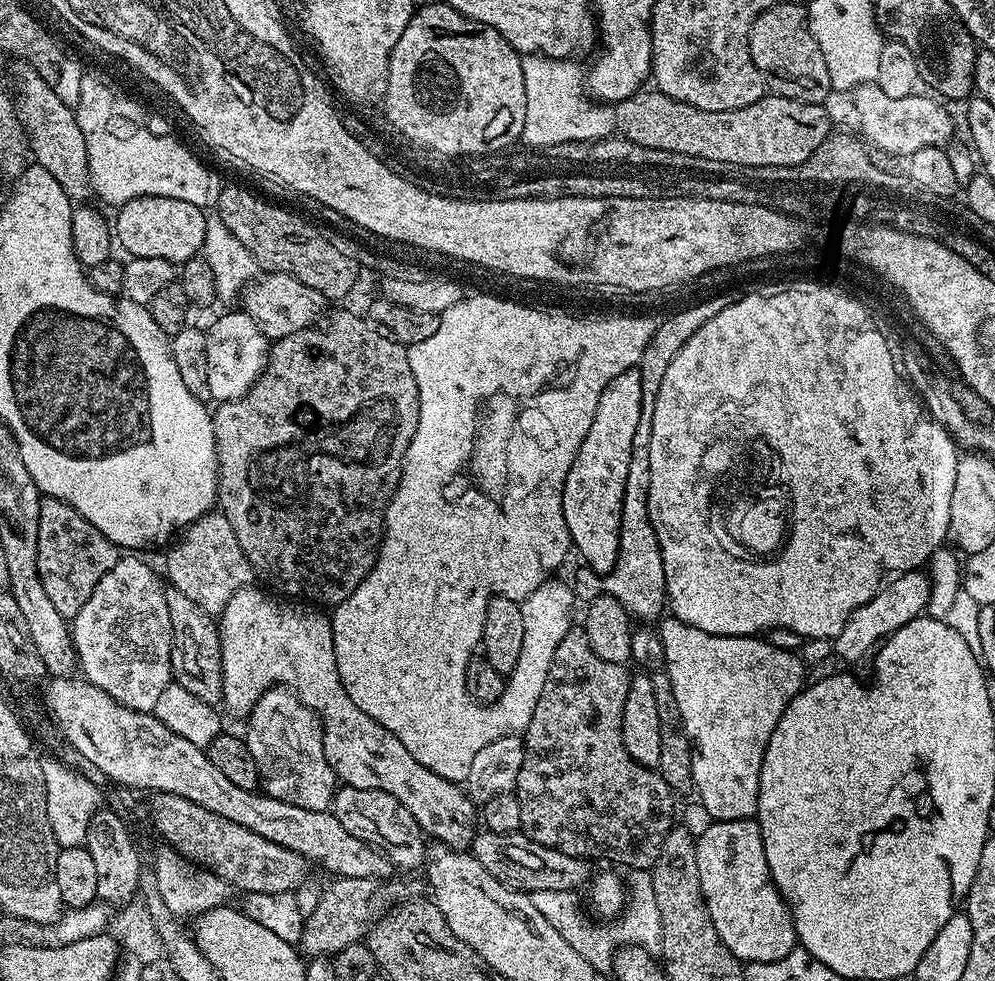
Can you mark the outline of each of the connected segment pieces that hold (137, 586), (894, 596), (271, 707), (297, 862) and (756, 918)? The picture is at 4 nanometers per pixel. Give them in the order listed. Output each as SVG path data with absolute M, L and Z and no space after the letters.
M128 554L125 558L117 559L116 564L102 578L102 582L98 582L98 586L94 586L94 594L90 594L90 598L86 598L86 606L82 606L82 610L78 610L76 616L71 617L70 627L72 630L72 645L76 648L76 659L78 661L79 671L82 673L83 679L89 680L94 686L98 686L98 690L106 690L106 694L110 694L110 698L114 698L122 706L126 706L130 710L138 710L139 712L153 713L157 705L158 698L161 697L162 690L167 688L168 684L173 683L172 674L172 631L170 630L170 609L166 606L166 587L165 581L156 577L156 572L144 560L139 560L139 555Z
M920 570L907 572L890 581L870 602L866 602L865 606L860 606L850 614L846 625L833 639L833 653L842 656L850 664L856 664L869 651L870 654L878 643L925 613L930 588L931 579Z
M277 686L264 692L246 717L246 743L258 766L259 787L264 795L302 806L302 810L327 812L336 795L338 781L324 749L320 717L300 701L297 693Z
M156 794L151 798L152 824L164 835L163 843L171 845L172 849L195 865L221 876L241 893L295 893L310 869L309 861L302 854L286 850L278 846L278 842L270 842L262 838L262 834L254 834L246 830L246 826L230 822L178 794Z
M718 820L696 836L698 882L718 930L718 938L745 965L778 962L798 946L796 927L788 903L772 882L760 825L751 820Z

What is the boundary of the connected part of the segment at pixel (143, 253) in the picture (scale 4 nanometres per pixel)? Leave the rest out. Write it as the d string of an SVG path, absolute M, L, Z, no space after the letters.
M139 196L130 202L119 205L115 209L114 240L128 251L129 257L166 258L170 263L180 266L184 261L195 257L204 247L206 234L206 212L198 206L190 206L190 202L182 202L182 198L166 198L165 196Z

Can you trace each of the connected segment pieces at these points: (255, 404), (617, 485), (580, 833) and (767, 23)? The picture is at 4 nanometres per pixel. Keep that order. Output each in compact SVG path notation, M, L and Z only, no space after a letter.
M336 312L330 316L323 321L324 328L313 326L275 341L271 345L263 372L250 386L248 393L237 400L217 403L212 412L219 511L223 512L226 522L230 522L230 527L234 529L234 538L238 538L238 546L242 546L253 573L259 579L261 576L265 580L263 583L273 593L312 606L341 604L350 598L350 594L354 594L354 590L370 574L376 555L380 553L380 539L384 537L384 512L400 481L406 450L418 430L420 413L418 382L414 378L414 370L410 370L407 347L393 340L379 327L371 323L368 325L362 317L352 312Z
M635 367L622 370L622 374L612 379L606 390L602 390L602 398L598 398L598 410L594 410L594 422L590 422L590 430L586 430L586 438L566 474L562 490L562 514L566 518L566 530L572 539L575 555L577 552L584 559L581 561L586 567L591 572L597 572L601 578L614 570L614 562L618 562L626 470L630 470L630 454L634 446L634 430L638 430L638 418L642 418L642 378L639 367Z
M574 626L562 638L562 643L558 645L556 653L547 661L546 686L542 686L542 695L538 698L538 706L534 706L534 714L530 718L528 727L522 733L522 739L526 745L524 757L522 758L522 770L518 770L514 795L518 798L520 809L522 810L522 822L520 831L525 836L529 836L534 842L542 846L550 846L554 850L562 850L562 854L571 856L601 856L604 860L609 860L612 864L621 864L624 870L650 870L656 865L656 859L660 856L662 842L666 834L674 827L672 820L672 799L674 793L672 787L666 783L655 768L647 768L634 758L630 758L630 753L626 750L626 742L622 742L622 706L626 706L626 694L630 690L632 676L629 669L622 664L614 662L602 662L594 650L590 650L590 642L586 638L583 627Z
M803 3L770 6L754 22L748 39L750 58L762 74L771 95L802 101L805 104L824 104L832 92L830 70L826 70L826 58L814 42L814 34L808 25L808 10Z

